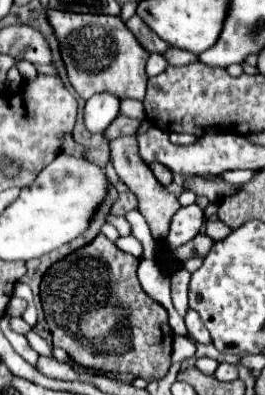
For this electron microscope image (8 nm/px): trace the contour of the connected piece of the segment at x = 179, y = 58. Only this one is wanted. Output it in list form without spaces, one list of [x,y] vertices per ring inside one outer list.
[[[170,47],[170,49],[164,53],[164,57],[166,57],[166,61],[168,61],[170,65],[188,65],[188,63],[192,63],[192,61],[198,59],[194,53],[182,51],[182,49],[174,49],[174,47]]]

